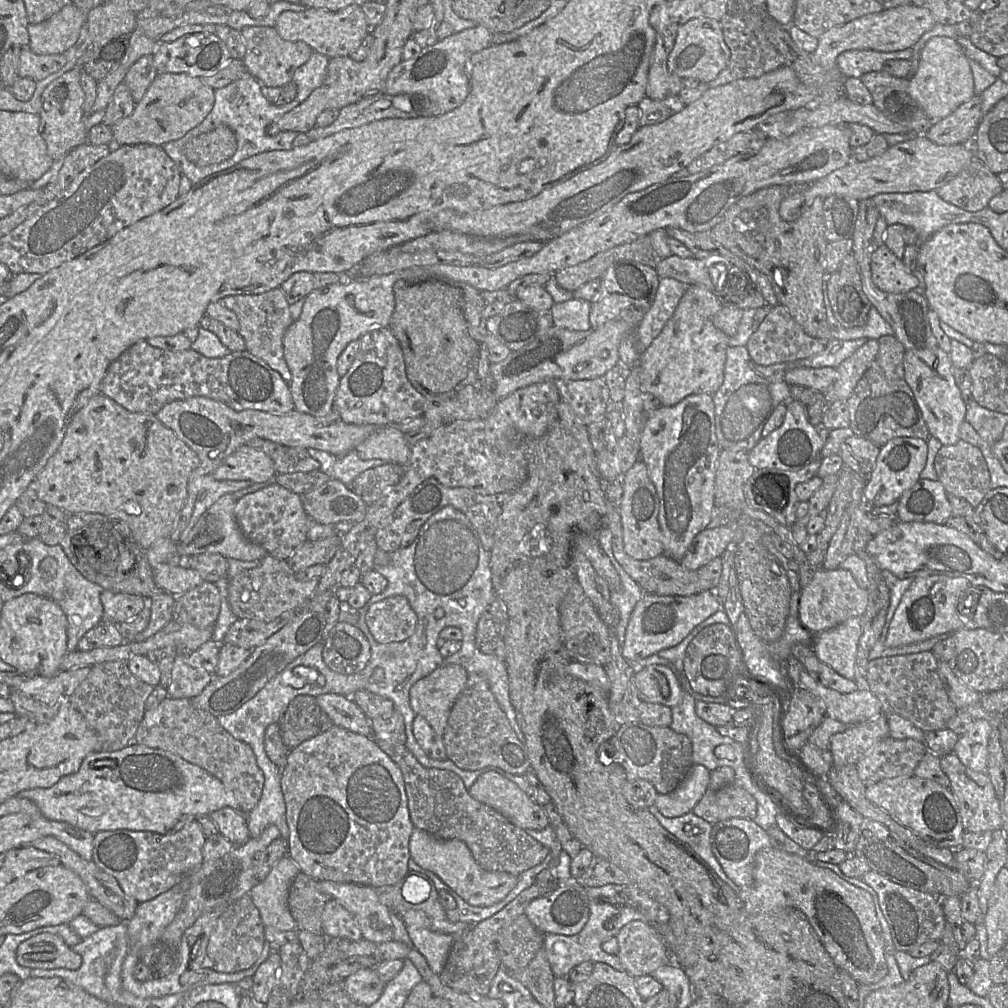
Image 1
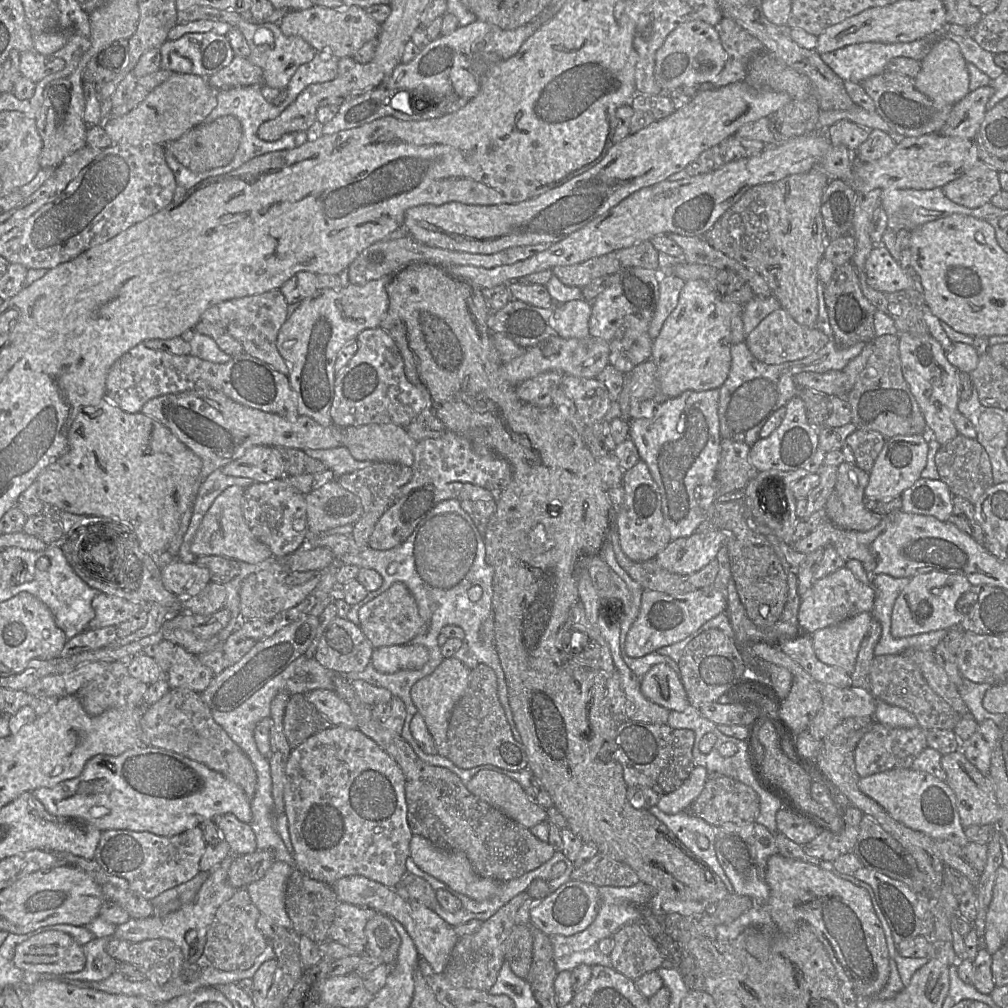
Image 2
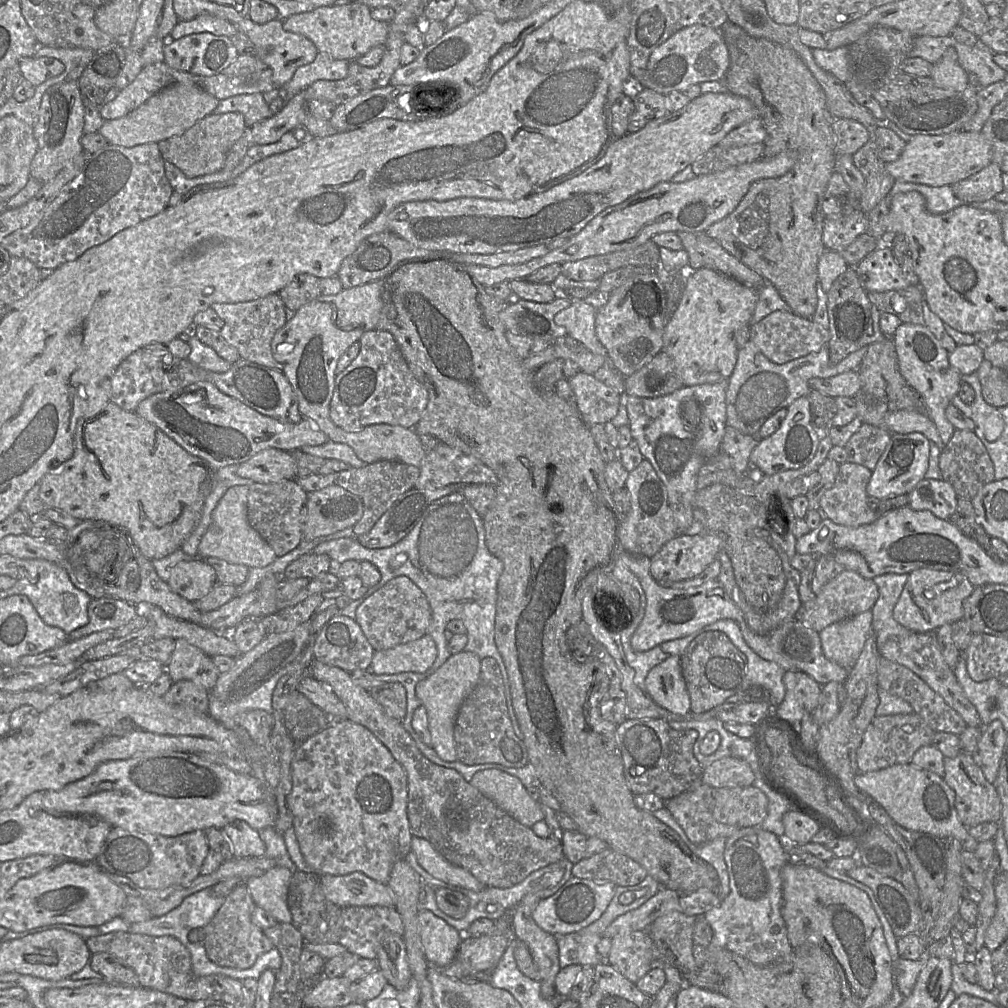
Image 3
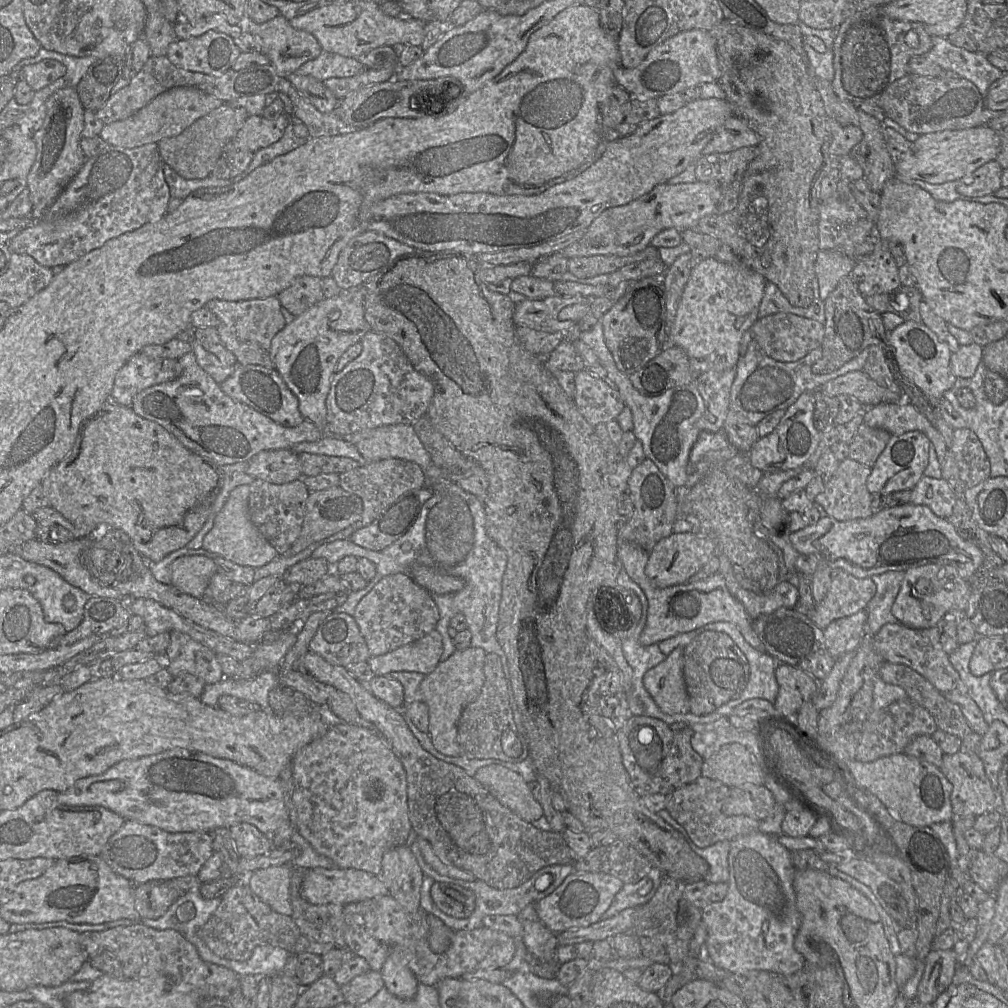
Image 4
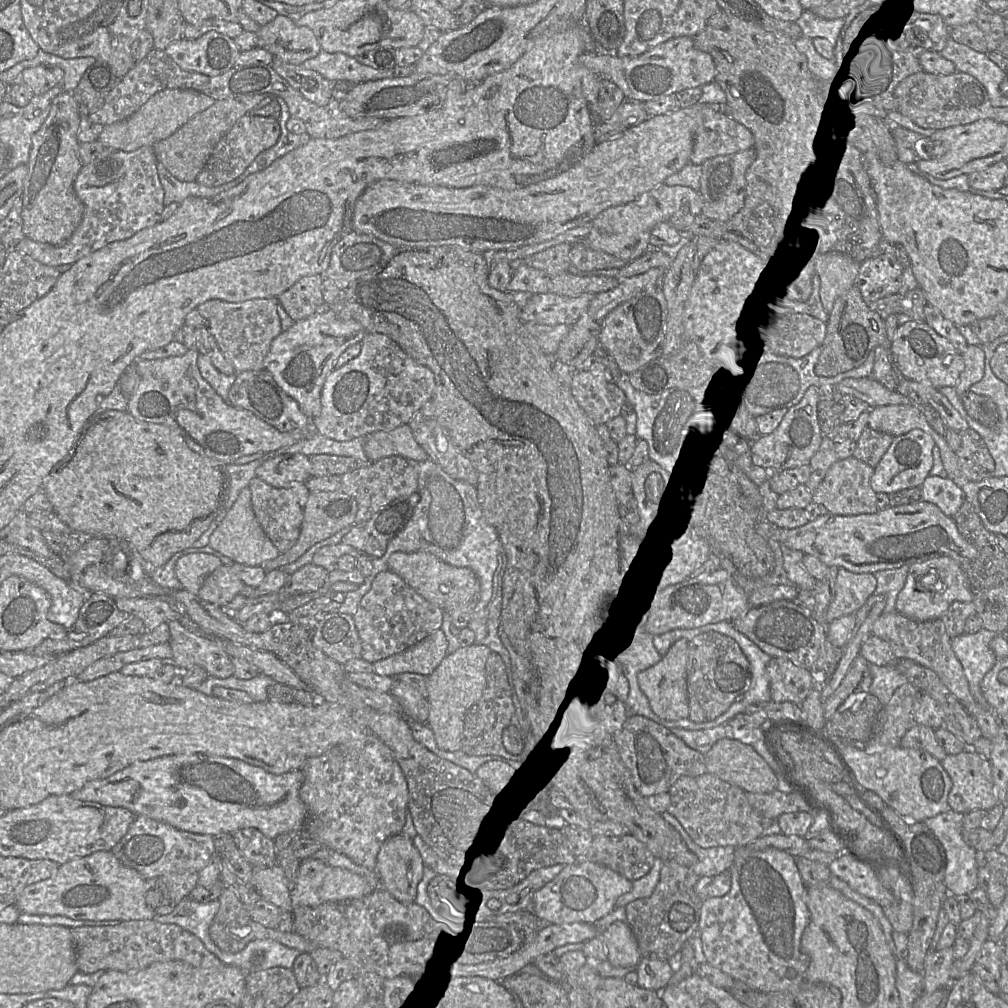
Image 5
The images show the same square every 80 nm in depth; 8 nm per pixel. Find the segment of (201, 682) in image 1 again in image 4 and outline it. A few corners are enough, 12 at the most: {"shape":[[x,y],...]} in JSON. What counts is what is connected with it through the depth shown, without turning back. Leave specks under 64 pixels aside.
{"shape":[[170,632],[165,665],[206,684],[224,678],[217,654]]}

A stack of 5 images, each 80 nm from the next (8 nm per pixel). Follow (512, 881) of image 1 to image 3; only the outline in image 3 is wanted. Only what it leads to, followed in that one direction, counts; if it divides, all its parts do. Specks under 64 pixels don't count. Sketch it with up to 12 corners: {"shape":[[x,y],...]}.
{"shape":[[412,837],[418,864],[438,880],[473,891],[485,887],[447,861],[427,840]]}

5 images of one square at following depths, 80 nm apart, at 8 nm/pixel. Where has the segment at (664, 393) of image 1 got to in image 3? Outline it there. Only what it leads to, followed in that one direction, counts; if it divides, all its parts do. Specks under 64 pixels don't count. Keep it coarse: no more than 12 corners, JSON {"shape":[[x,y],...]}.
{"shape":[[686,272],[662,352],[684,386],[730,377],[757,289]]}

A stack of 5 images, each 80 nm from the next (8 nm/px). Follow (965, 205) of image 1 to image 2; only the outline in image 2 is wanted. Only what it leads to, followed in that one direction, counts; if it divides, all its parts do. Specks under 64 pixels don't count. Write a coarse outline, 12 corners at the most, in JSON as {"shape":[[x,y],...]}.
{"shape":[[979,161],[945,184],[947,198],[967,208],[989,203],[999,172]]}

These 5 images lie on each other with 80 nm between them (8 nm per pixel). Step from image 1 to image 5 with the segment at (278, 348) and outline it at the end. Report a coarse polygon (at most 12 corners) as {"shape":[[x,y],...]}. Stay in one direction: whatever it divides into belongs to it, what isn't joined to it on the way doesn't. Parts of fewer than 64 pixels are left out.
{"shape":[[277,298],[196,310],[235,372],[264,369]]}

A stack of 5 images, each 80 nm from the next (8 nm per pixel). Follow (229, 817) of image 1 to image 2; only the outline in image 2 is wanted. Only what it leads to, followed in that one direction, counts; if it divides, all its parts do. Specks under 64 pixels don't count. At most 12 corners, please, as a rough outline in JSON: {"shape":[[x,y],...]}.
{"shape":[[231,813],[213,821],[230,846],[230,855],[257,850],[249,824]]}

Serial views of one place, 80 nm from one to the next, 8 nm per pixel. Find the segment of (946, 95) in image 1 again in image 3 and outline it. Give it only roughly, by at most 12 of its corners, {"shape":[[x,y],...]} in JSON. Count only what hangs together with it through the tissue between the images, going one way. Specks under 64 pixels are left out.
{"shape":[[954,47],[934,64],[930,77],[938,87],[962,91],[969,75]]}

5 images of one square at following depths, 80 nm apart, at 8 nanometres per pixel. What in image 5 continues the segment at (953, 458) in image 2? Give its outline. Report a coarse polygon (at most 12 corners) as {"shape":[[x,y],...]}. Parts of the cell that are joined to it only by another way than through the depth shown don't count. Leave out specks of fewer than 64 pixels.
{"shape":[[974,430],[958,431],[955,452],[972,482],[994,477],[995,463]]}

